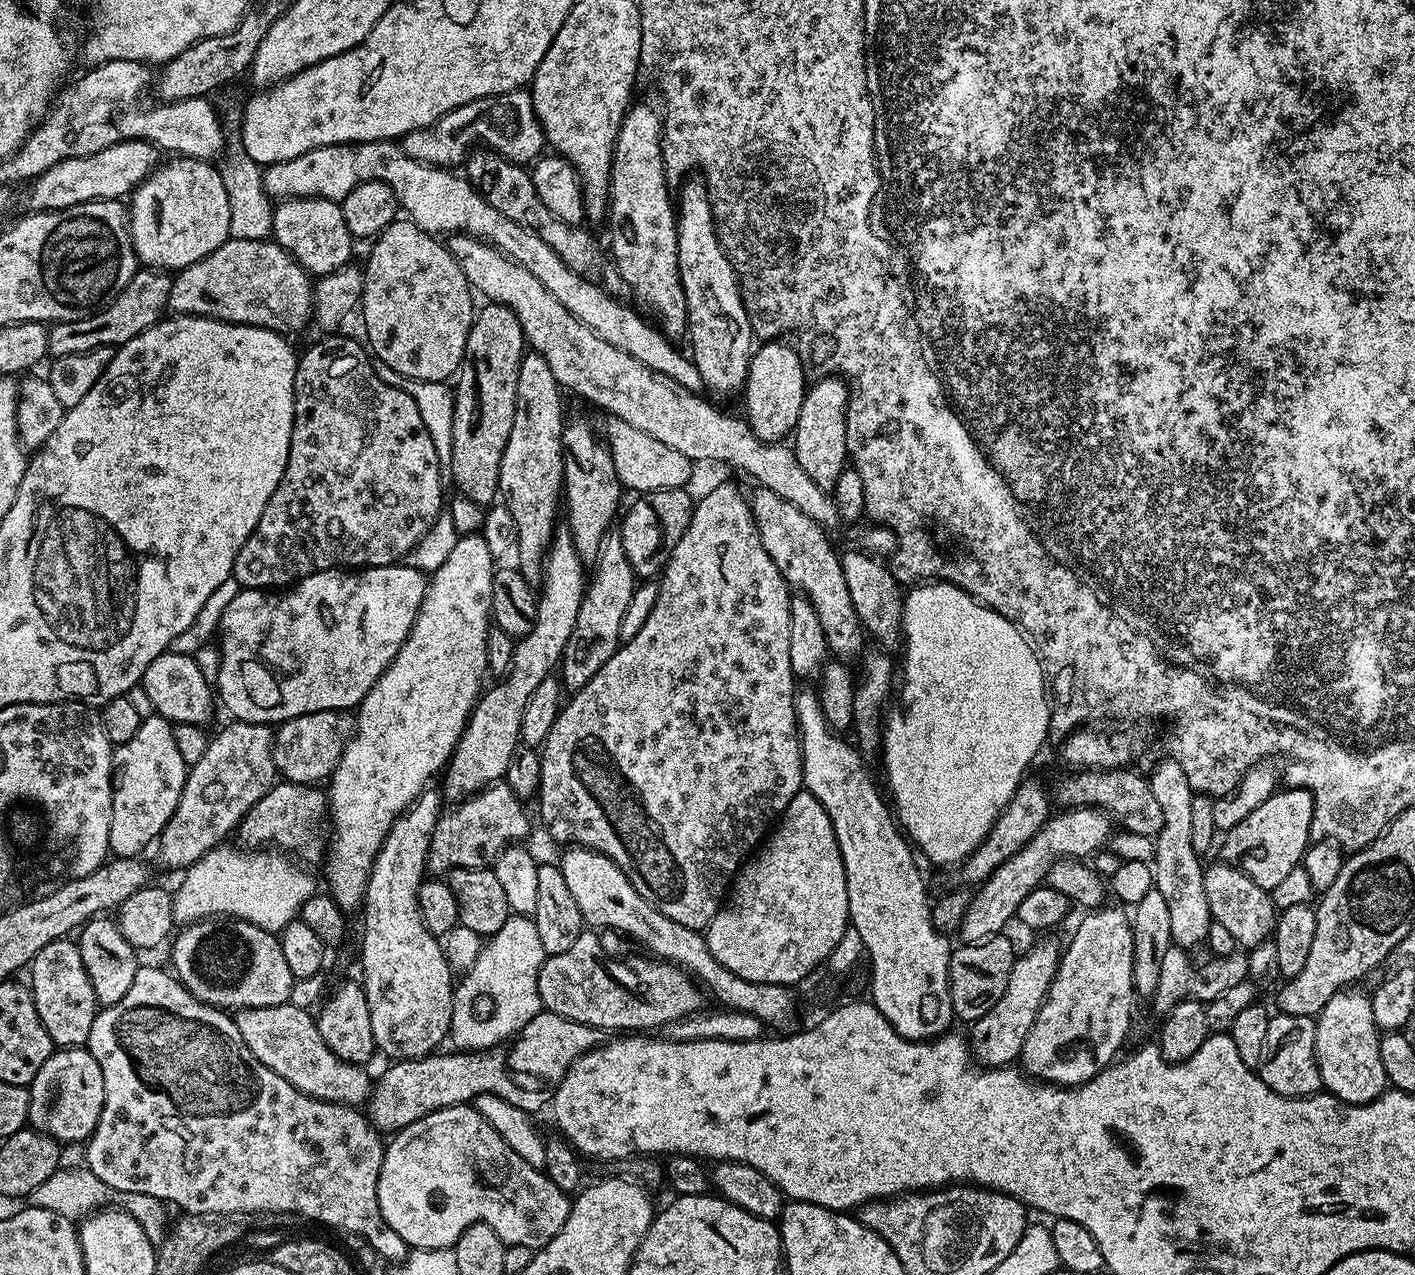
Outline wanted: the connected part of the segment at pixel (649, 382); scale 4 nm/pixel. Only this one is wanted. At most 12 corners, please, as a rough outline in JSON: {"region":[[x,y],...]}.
{"region":[[446,240],[561,389],[693,462],[721,460],[823,528],[833,497],[784,442],[642,366],[530,270]]}

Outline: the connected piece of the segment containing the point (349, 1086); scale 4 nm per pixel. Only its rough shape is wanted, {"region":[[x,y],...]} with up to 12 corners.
{"region":[[296,1002],[241,1008],[250,1054],[302,1094],[360,1106],[373,1077]]}

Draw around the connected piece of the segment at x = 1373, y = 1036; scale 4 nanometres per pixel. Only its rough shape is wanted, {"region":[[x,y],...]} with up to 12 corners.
{"region":[[1335,992],[1315,1017],[1321,1085],[1345,1104],[1389,1087],[1372,1002]]}

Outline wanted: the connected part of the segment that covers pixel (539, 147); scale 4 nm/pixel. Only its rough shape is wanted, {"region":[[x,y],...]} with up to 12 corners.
{"region":[[531,91],[466,102],[402,137],[433,168],[487,146],[522,165],[545,151]]}

